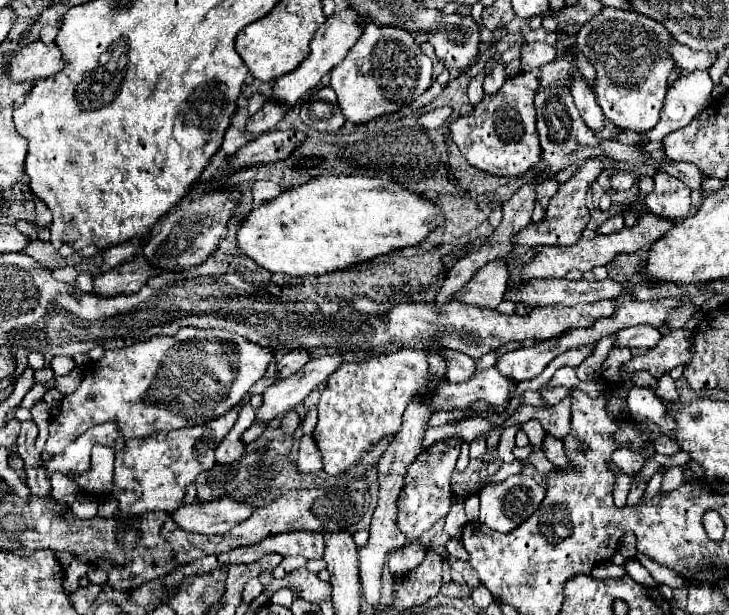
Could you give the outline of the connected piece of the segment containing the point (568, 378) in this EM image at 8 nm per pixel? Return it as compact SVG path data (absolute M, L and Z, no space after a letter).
M566 367L566 369L558 369L558 371L554 373L554 377L552 377L540 391L552 389L552 387L558 387L558 385L574 387L574 385L578 385L578 383L580 383L580 381L576 379L576 369L574 369L574 367Z

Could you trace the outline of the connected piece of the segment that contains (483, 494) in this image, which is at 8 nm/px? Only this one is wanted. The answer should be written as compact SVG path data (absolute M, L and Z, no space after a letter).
M510 475L502 483L486 485L480 491L480 521L498 533L508 533L520 523L524 523L546 497L546 489L532 477L526 475Z

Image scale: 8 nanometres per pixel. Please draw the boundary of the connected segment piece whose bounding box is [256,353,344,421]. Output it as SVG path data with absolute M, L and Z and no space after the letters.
M340 353L334 355L322 355L318 359L312 359L306 363L298 373L292 377L278 381L270 385L262 393L262 405L256 411L256 419L260 421L272 421L276 415L294 409L300 405L312 389L326 383L326 379L344 363L344 357Z

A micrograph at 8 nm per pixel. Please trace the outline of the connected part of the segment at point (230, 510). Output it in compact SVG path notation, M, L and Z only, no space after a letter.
M218 499L210 503L192 503L182 505L172 513L172 519L184 529L192 533L204 535L220 535L230 531L234 525L242 523L254 513L254 507L244 501L234 499Z

